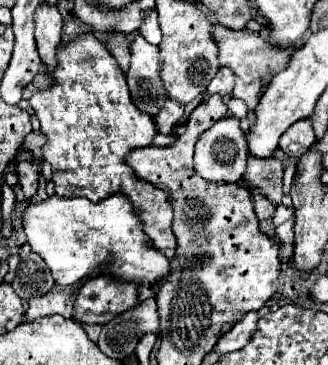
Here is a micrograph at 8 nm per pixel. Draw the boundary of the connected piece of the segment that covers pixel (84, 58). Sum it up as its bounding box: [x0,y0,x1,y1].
[30,34,176,260]

